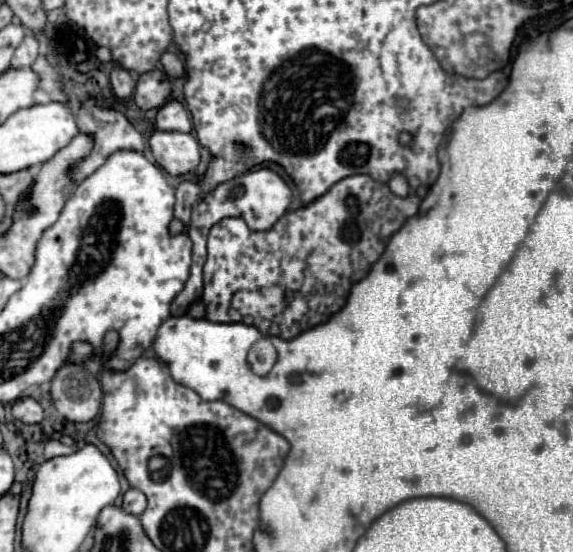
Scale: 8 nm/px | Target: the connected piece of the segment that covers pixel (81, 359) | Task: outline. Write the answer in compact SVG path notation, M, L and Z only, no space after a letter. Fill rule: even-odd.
M77 341L77 343L73 343L73 347L71 347L69 359L75 361L75 363L85 363L85 361L89 361L89 359L93 357L93 353L95 353L95 349L93 349L91 343L87 343L87 341Z

